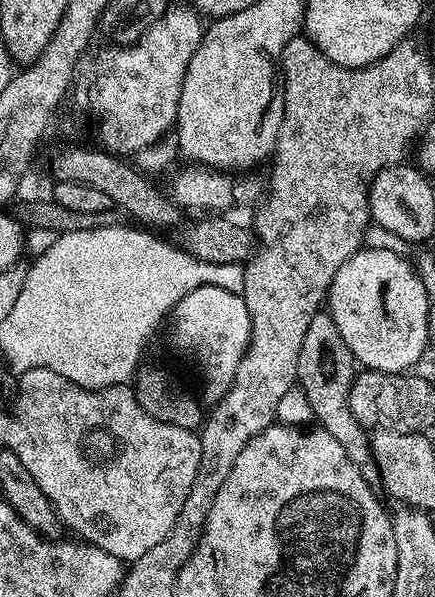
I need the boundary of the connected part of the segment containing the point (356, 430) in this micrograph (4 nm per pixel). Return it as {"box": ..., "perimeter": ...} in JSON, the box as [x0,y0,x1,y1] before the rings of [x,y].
{"box":[297,311,379,486],"perimeter":[[[320,311],[313,315],[313,319],[309,319],[305,343],[301,343],[301,355],[297,359],[297,371],[298,388],[302,389],[305,399],[309,399],[309,407],[318,428],[333,435],[333,439],[337,439],[337,443],[345,447],[345,455],[353,459],[368,484],[378,486],[379,469],[375,466],[375,456],[371,453],[368,430],[357,423],[349,407],[351,384],[357,376],[357,362],[345,339],[341,339],[341,331],[337,331],[337,323],[333,323],[330,312]]]}

